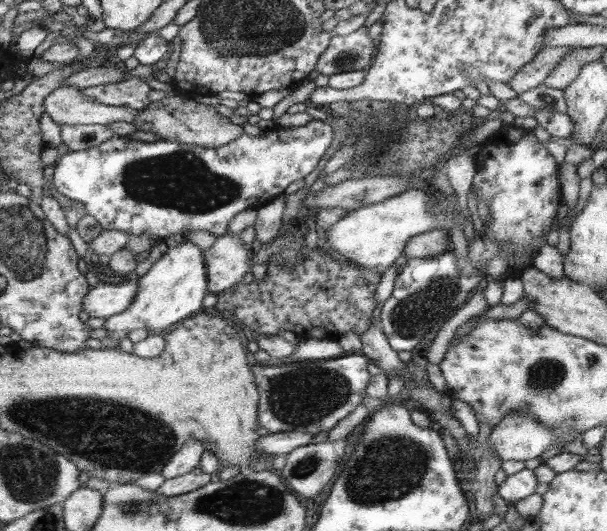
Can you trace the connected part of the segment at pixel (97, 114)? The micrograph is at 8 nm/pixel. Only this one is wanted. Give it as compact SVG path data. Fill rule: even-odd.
M65 85L46 97L46 112L61 125L106 125L126 121L133 123L138 110L131 107L99 103L83 95L82 89Z

